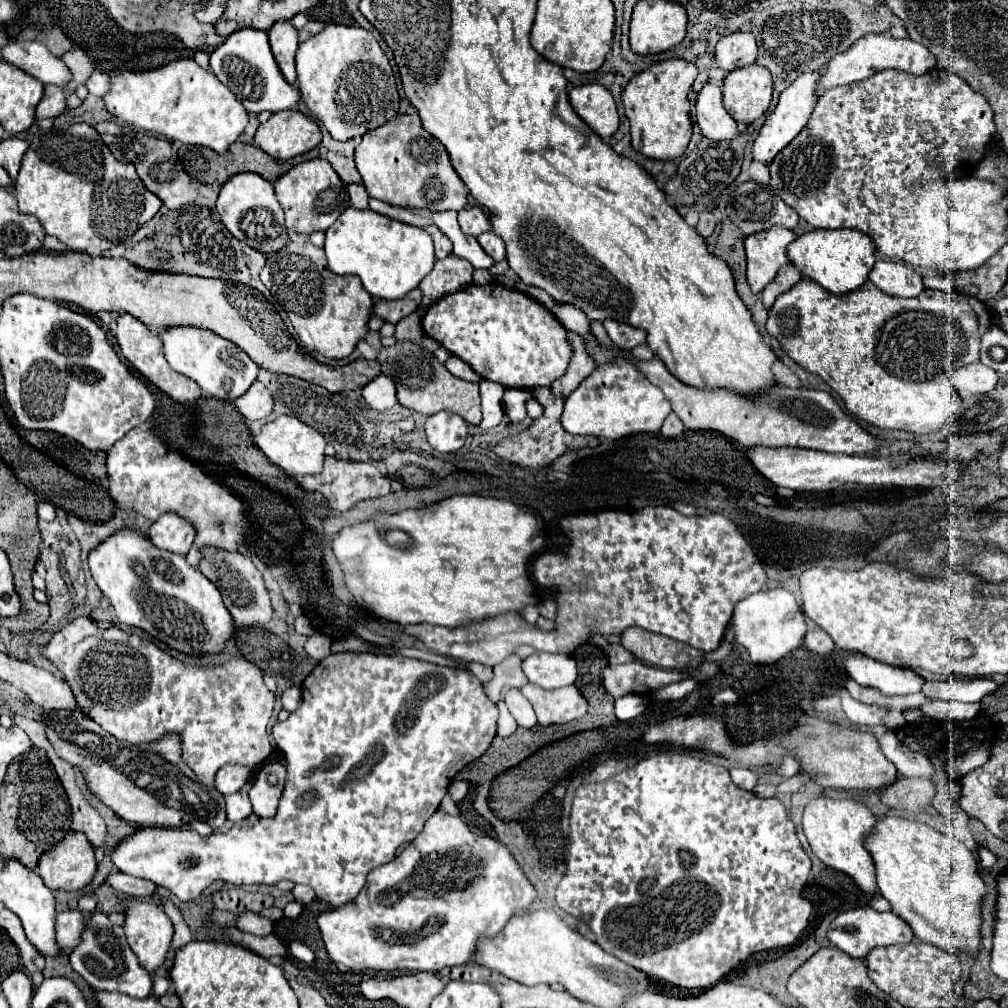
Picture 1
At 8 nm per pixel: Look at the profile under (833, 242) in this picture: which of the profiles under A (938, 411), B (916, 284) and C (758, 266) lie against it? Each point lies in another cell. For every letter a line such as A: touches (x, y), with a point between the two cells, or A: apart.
A: touches (829, 291)
B: touches (872, 267)
C: touches (786, 248)

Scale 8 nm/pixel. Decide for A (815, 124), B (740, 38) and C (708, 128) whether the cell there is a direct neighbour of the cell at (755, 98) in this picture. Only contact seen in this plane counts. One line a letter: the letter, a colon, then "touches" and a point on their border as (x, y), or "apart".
A: apart
B: touches (741, 67)
C: touches (726, 109)

